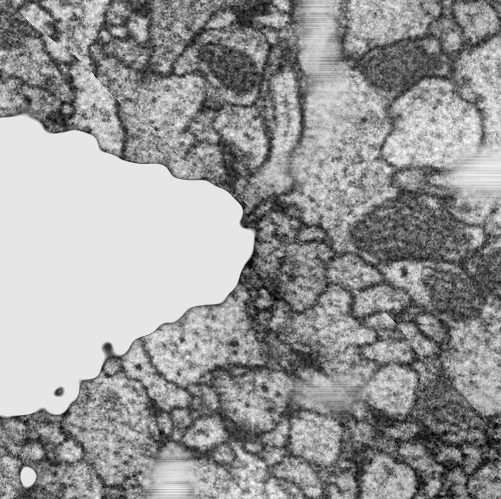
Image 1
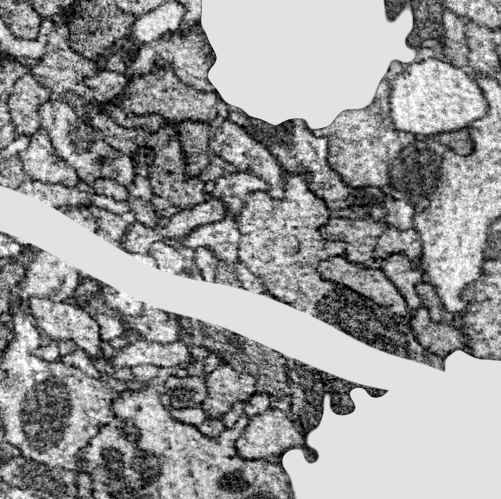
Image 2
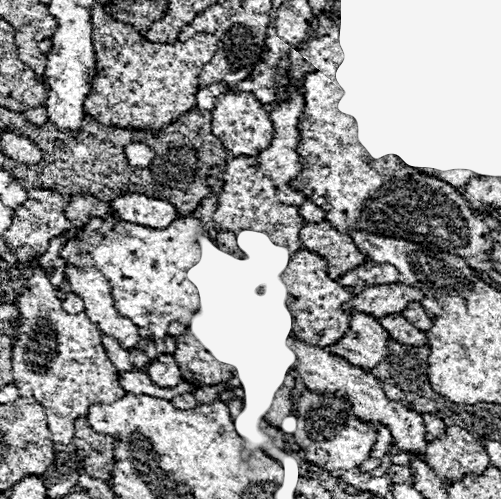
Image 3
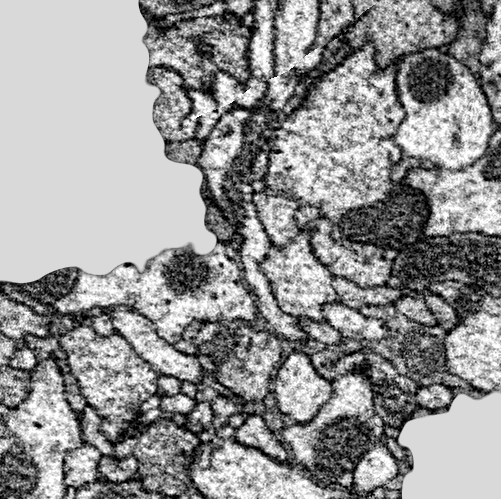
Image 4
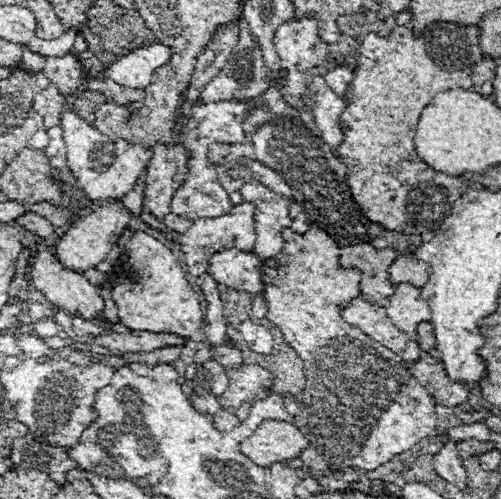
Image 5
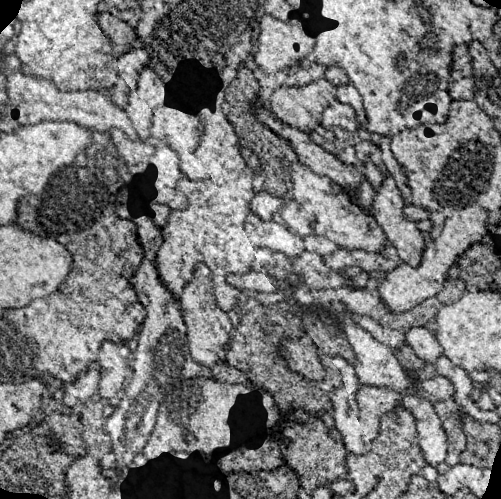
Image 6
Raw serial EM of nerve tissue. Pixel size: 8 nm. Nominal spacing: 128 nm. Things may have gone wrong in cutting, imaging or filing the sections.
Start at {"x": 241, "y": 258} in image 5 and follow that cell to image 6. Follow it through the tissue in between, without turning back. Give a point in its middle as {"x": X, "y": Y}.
{"x": 257, "y": 232}

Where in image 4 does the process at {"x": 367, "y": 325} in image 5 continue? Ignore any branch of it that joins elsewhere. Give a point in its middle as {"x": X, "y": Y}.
{"x": 301, "y": 285}

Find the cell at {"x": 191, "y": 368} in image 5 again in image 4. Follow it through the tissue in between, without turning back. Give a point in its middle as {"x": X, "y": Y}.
{"x": 181, "y": 404}

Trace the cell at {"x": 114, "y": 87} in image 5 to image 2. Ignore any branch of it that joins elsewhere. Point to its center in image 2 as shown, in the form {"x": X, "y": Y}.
{"x": 107, "y": 85}

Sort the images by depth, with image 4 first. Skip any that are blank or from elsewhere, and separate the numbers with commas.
4, 1, 3, 6, 2, 5

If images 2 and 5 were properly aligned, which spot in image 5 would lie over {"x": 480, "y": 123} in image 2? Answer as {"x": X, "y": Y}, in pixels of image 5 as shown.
{"x": 499, "y": 159}

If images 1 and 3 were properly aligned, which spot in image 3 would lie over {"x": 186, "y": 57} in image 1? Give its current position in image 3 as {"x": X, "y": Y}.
{"x": 193, "y": 24}

